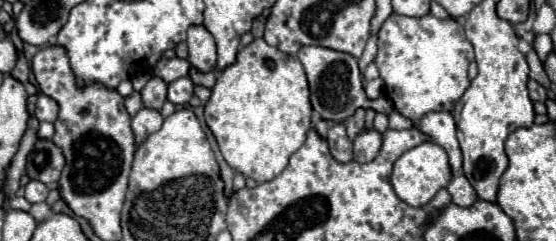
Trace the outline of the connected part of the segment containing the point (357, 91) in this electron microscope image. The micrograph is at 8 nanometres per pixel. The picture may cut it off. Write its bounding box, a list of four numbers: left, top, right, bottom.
[297,45,393,123]

